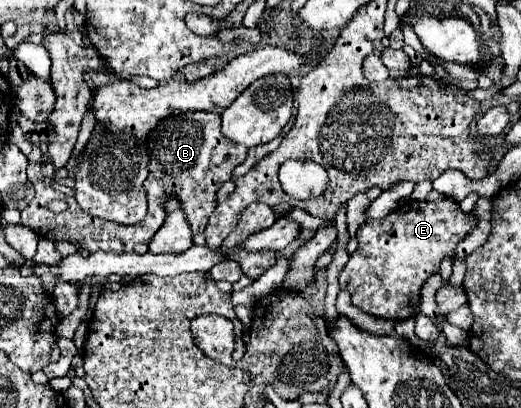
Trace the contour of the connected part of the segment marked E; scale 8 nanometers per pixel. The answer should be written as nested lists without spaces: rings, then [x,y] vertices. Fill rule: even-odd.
[[[442,199],[436,203],[410,201],[406,205],[400,205],[398,209],[388,213],[384,219],[368,221],[358,229],[358,249],[350,255],[350,261],[344,265],[338,277],[340,287],[352,295],[352,305],[364,313],[384,317],[384,319],[394,319],[394,321],[414,317],[418,313],[420,289],[424,281],[440,269],[440,261],[444,257],[454,255],[458,241],[466,237],[472,225],[474,225],[474,217],[462,213],[458,201],[454,199]]]

